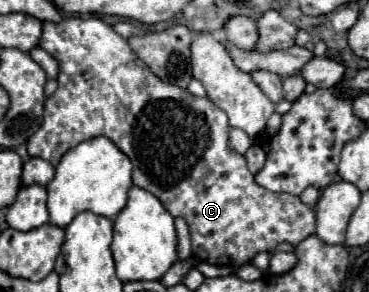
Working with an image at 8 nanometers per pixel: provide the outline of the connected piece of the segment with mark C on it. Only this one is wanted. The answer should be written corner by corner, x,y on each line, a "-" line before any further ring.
65,18
63,24
43,22
39,46
47,50
61,66
59,88
47,98
41,128
29,138
29,156
57,164
59,158
83,140
107,136
133,164
133,184
151,192
173,214
181,216
191,232
195,258
215,266
243,266
259,252
271,252
281,242
297,246
315,234
315,212
297,196
277,194
259,186
249,172
245,158
227,146
227,114
209,98
197,98
189,90
163,84
121,38
101,18

